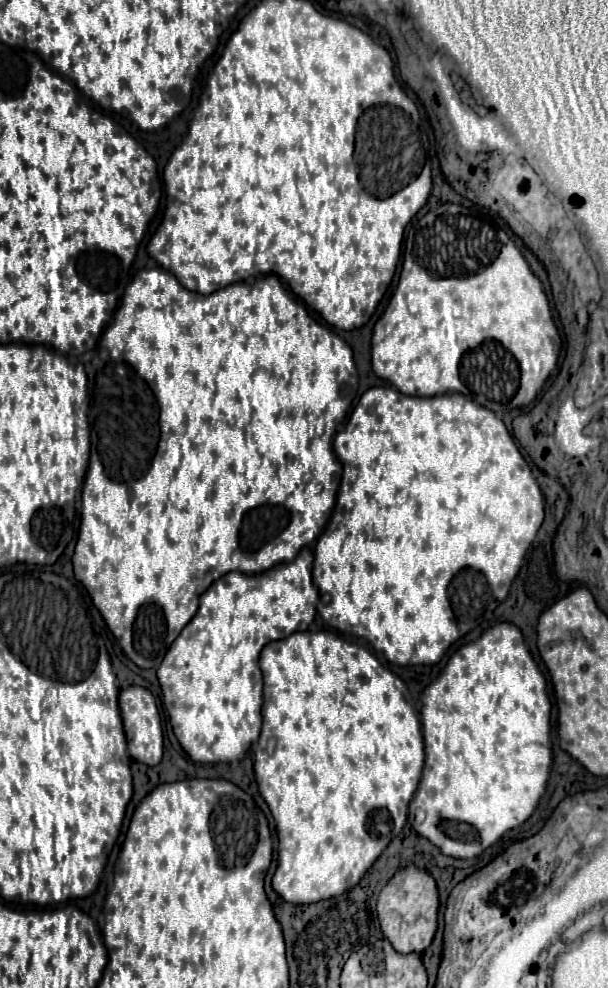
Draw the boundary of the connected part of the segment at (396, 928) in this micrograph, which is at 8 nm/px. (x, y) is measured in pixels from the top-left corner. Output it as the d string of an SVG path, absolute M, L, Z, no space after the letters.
M409 865L393 875L393 879L383 887L377 899L377 913L383 935L391 941L397 953L423 953L437 933L437 909L439 895L433 877L415 865Z

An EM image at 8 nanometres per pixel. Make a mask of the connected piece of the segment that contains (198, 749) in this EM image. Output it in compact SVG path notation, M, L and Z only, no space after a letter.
M305 547L303 551L299 551L299 555L297 555L295 561L277 565L277 567L273 567L267 573L261 573L261 575L227 573L223 579L219 579L219 581L215 581L211 585L211 591L207 591L207 595L203 595L195 619L183 629L183 633L175 641L175 647L171 647L171 651L167 651L161 667L157 669L157 677L159 677L161 689L163 689L163 703L165 703L165 709L169 713L169 721L171 721L175 737L179 739L181 747L187 751L187 755L193 761L197 761L197 763L231 763L231 761L241 761L241 759L247 757L249 747L259 739L259 735L261 735L261 723L263 723L263 715L261 715L261 707L263 707L263 675L261 675L261 667L259 667L259 655L261 655L261 649L267 643L285 639L289 633L307 631L309 625L313 623L315 613L317 613L317 605L319 605L319 591L313 585L311 567L313 567L313 553L311 553L311 549Z

